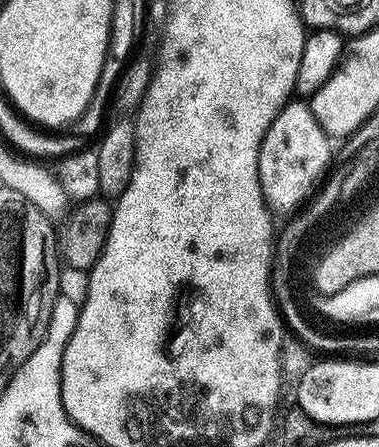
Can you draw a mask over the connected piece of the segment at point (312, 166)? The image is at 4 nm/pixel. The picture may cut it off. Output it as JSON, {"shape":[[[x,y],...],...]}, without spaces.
{"shape":[[[295,98],[284,104],[273,118],[259,151],[259,181],[267,207],[272,213],[291,214],[307,204],[325,173],[332,167],[331,144],[332,137],[321,130],[317,118],[311,112],[310,103]]]}

